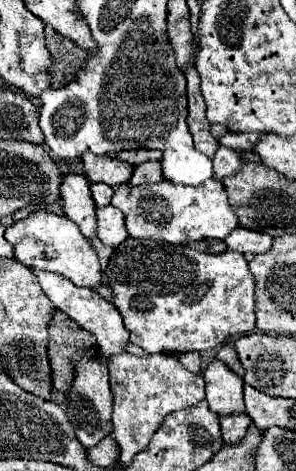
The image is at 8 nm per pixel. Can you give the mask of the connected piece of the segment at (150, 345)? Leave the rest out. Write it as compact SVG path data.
M128 237L110 257L106 283L114 291L114 305L124 317L130 341L148 353L206 351L224 343L228 337L254 331L254 279L248 271L248 261L236 251L210 255L194 251L188 245Z

